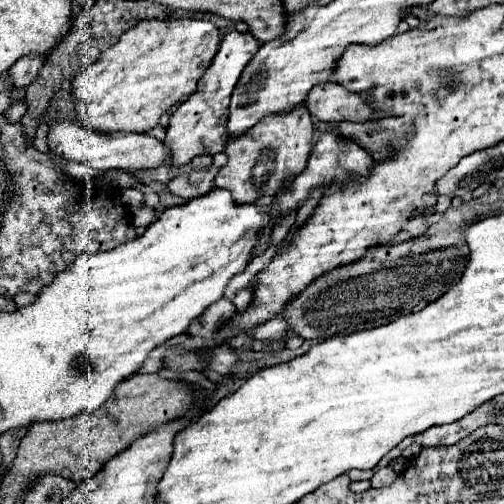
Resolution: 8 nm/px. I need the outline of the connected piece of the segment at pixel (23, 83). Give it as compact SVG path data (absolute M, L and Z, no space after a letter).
M27 55L23 59L19 59L11 69L9 69L9 83L13 89L21 89L27 87L39 73L43 65L43 57L39 55Z

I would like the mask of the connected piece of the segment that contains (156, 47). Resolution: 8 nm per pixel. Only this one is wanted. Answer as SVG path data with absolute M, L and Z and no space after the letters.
M151 19L151 21L139 21L139 23L135 25L135 29L129 29L127 33L123 33L123 37L119 39L117 45L113 45L113 47L107 49L107 51L103 51L103 53L99 55L99 59L97 59L93 65L89 65L87 69L81 69L81 71L71 79L71 95L75 97L77 121L79 121L85 129L91 129L91 131L95 131L95 133L147 133L149 129L153 129L153 127L159 123L159 119L161 119L161 115L163 115L165 111L169 111L169 109L171 109L173 105L177 105L177 103L183 103L183 101L197 89L199 79L203 77L203 73L207 71L207 67L211 65L213 57L215 57L217 51L219 51L219 43L221 43L221 33L219 33L219 29L217 29L213 23L209 23L209 21L199 21L199 19L171 19L171 21Z

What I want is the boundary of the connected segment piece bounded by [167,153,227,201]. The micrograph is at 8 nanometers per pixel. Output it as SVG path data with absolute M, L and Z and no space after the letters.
M217 153L213 157L213 165L207 167L207 169L197 169L189 175L181 175L177 179L173 179L167 187L173 195L179 195L181 199L185 201L191 201L191 199L197 199L197 197L203 197L209 193L209 189L213 187L213 181L215 181L215 175L219 173L221 167L227 165L227 155L225 153Z

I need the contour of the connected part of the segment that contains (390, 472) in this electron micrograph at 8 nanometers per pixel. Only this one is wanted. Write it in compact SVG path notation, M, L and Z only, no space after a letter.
M389 465L384 468L379 469L371 478L372 488L382 488L389 486L391 481L394 481L397 477L397 473Z

